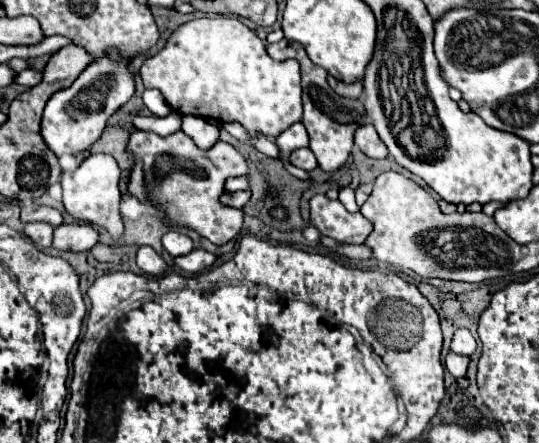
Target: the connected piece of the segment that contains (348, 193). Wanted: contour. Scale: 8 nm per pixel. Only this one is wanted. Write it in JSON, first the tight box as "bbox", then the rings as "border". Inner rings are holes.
{"bbox":[340,189,358,211],"border":[[[340,189],[340,203],[348,209],[348,211],[358,211],[358,205],[354,201],[354,189]]]}

